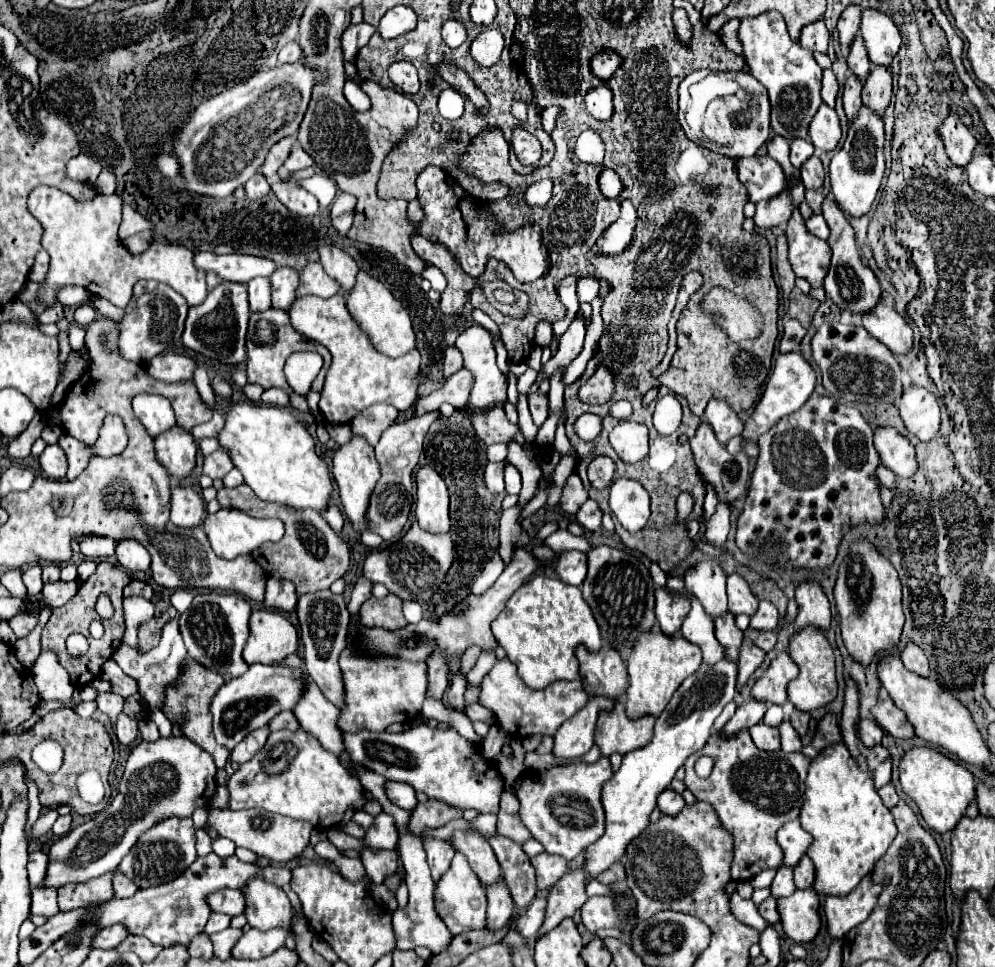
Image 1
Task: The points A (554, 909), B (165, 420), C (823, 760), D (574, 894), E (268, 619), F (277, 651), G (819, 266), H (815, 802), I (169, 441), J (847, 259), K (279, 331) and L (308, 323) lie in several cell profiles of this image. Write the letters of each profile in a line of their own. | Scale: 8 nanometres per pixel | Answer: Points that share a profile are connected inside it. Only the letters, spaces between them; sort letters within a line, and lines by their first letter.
A D
B
C H
E F
G
I
J
K
L

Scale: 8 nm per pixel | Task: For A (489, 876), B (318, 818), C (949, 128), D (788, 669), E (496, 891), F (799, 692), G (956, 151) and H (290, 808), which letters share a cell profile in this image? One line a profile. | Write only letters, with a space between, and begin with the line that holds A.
A
B H
C G
D
E
F

